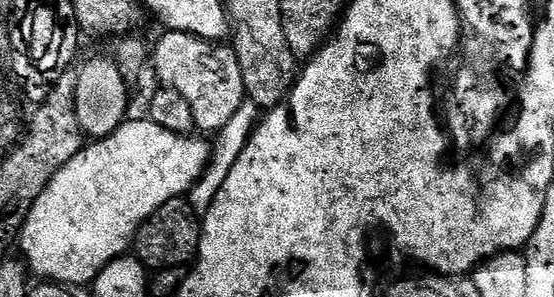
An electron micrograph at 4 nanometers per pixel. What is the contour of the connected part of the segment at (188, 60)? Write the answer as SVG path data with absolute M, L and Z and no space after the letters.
M190 32L164 33L166 36L151 52L151 64L157 67L160 83L167 88L179 90L191 106L191 118L195 118L195 129L198 133L216 134L221 131L235 110L247 99L243 86L243 70L239 70L237 53L232 47L221 42L201 40Z

